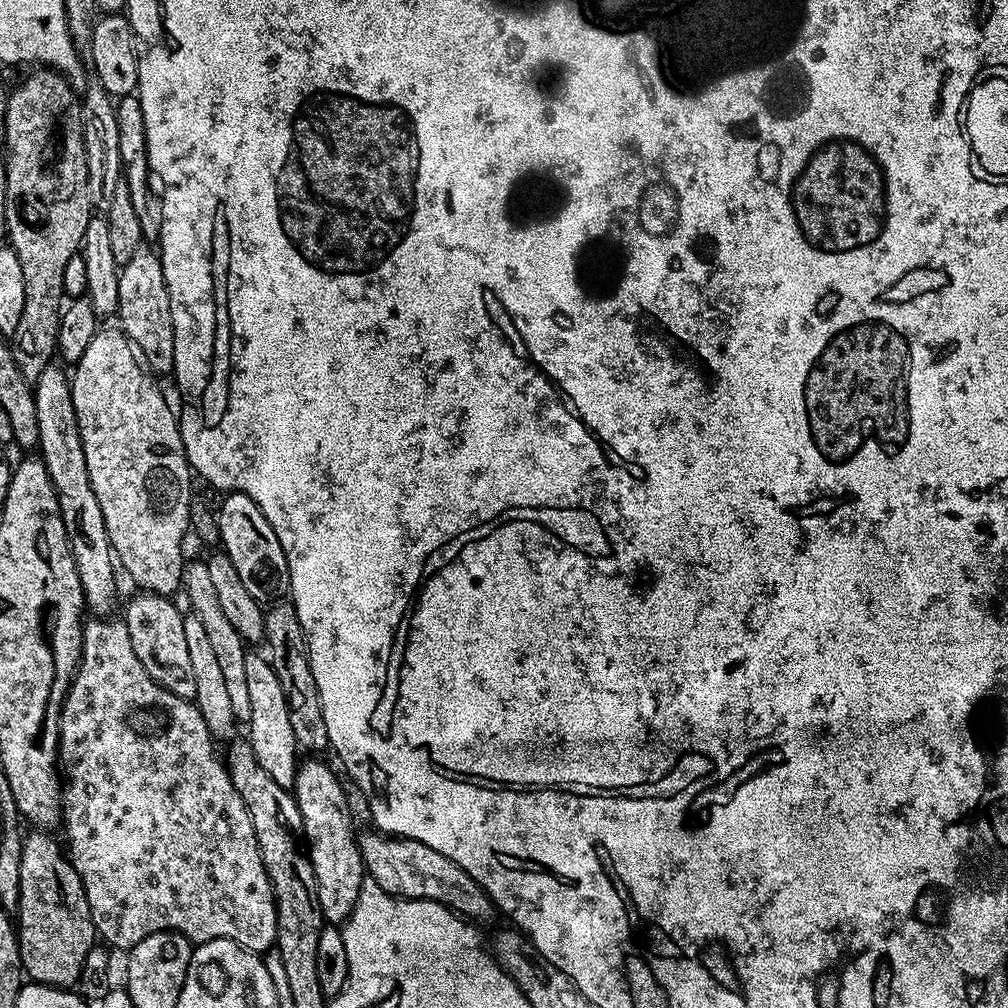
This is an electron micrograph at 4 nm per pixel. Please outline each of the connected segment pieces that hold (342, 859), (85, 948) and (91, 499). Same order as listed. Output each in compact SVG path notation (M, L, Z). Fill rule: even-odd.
M308 758L308 761L301 763L296 770L296 786L294 789L296 805L302 814L302 826L304 827L304 842L314 878L318 886L318 902L322 906L322 914L325 921L332 926L343 925L348 919L354 906L358 902L358 894L363 888L366 879L360 845L357 833L352 833L352 812L348 809L348 796L344 793L344 788L340 785L338 777L332 773L332 768L328 764L323 764L320 758Z
M32 830L23 837L22 882L20 886L20 907L18 909L18 935L20 937L20 953L24 975L29 981L45 984L51 988L71 989L75 985L78 974L82 970L82 962L86 954L97 943L96 927L90 918L90 906L86 902L86 894L71 860L47 836L47 831Z
M53 362L42 370L42 378L34 382L36 409L38 410L38 445L54 494L58 498L58 510L66 526L66 538L74 566L78 570L80 585L84 591L84 602L89 613L104 618L116 604L116 572L112 543L106 534L106 518L102 518L102 506L90 486L90 474L86 470L86 454L82 450L82 438L78 418L74 414L72 385L69 373Z

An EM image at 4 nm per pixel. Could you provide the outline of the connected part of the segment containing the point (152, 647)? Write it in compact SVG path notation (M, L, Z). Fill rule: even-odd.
M140 590L135 594L137 596L129 602L126 608L124 621L127 633L130 634L131 648L134 650L134 654L138 654L138 662L142 662L142 666L146 666L146 674L150 674L150 678L154 678L154 682L158 682L158 686L170 690L170 694L174 694L178 698L195 701L194 671L189 661L189 651L186 647L185 631L183 630L185 613L179 612L171 604L173 601L169 597L160 596L156 592Z

